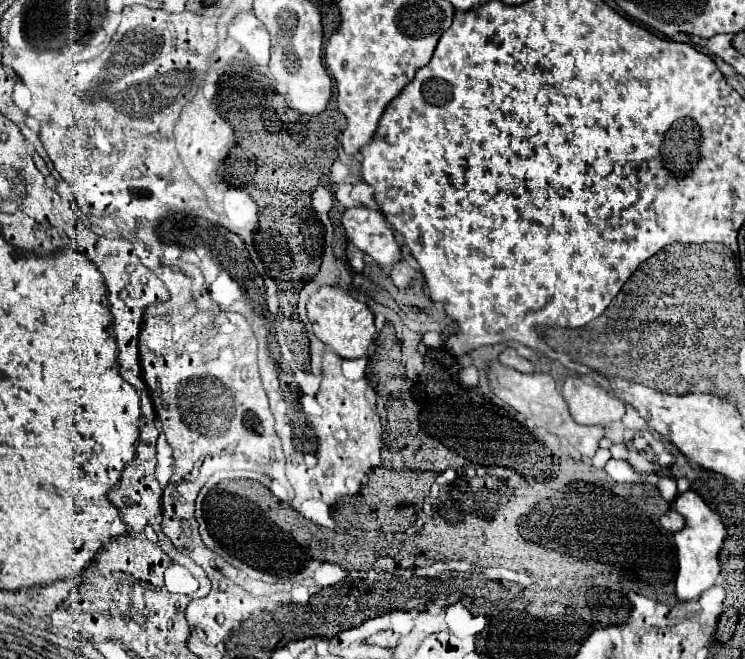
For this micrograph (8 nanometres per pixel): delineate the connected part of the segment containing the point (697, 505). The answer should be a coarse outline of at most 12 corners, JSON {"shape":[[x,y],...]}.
{"shape":[[697,492],[671,508],[685,518],[675,532],[679,600],[715,584],[725,540],[723,516]]}

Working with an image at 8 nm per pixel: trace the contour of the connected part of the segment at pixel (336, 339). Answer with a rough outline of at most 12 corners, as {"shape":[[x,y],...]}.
{"shape":[[335,286],[307,302],[315,336],[349,360],[375,338],[365,302]]}

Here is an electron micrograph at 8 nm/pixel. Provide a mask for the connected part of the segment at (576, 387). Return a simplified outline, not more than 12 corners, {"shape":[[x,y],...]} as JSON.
{"shape":[[567,376],[563,398],[579,424],[621,420],[613,392]]}

